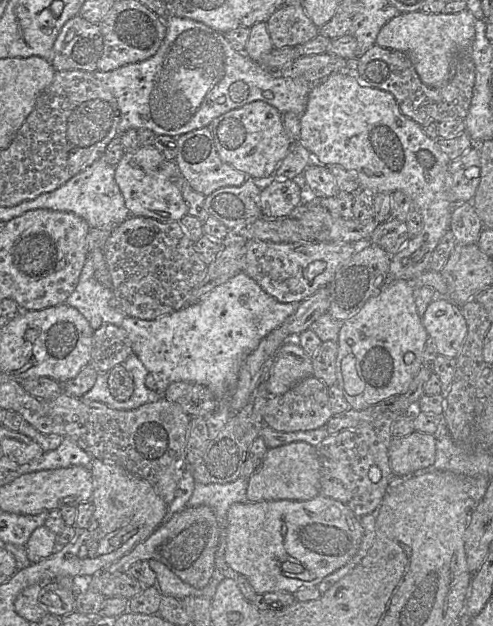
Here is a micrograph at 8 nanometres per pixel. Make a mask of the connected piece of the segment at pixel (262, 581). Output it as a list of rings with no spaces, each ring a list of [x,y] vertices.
[[[318,494],[305,501],[275,500],[232,504],[224,523],[226,536],[225,561],[244,577],[257,594],[285,592],[317,586],[324,577],[346,564],[358,551],[363,528],[359,517],[332,498]]]

